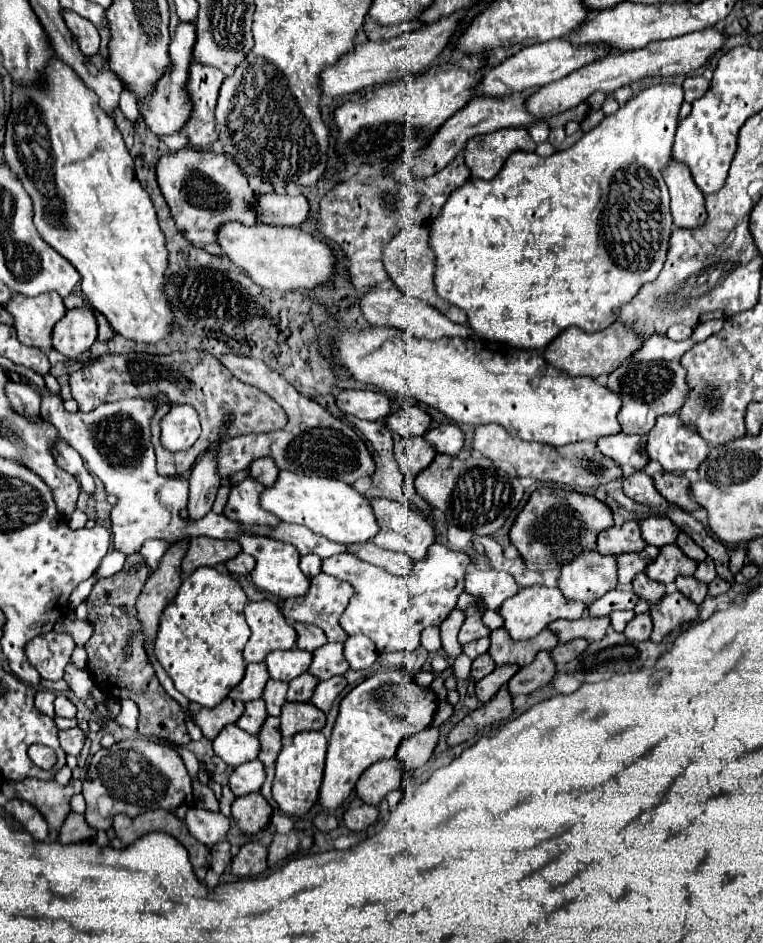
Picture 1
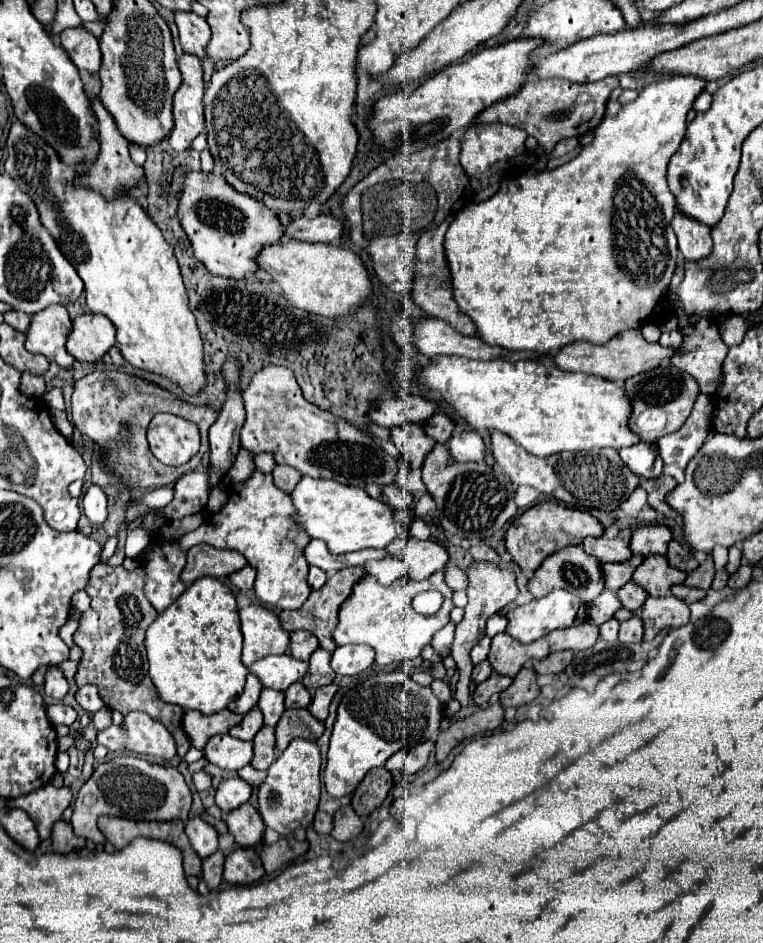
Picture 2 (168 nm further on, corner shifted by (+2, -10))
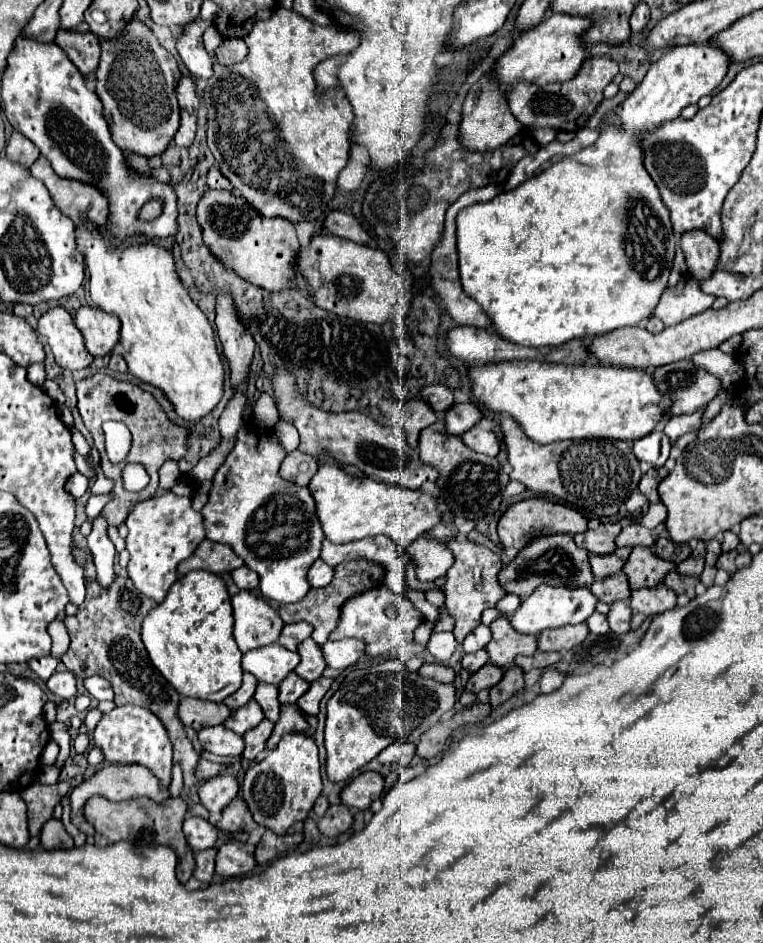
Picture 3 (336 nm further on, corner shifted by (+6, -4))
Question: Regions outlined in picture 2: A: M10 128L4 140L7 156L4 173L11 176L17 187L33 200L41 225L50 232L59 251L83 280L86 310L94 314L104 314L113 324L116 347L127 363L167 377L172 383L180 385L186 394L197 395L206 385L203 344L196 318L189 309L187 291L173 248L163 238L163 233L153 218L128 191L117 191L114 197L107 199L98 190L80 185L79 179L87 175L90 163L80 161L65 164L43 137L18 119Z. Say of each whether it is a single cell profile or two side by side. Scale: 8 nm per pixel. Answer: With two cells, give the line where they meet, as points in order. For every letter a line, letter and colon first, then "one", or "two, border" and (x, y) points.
A: one

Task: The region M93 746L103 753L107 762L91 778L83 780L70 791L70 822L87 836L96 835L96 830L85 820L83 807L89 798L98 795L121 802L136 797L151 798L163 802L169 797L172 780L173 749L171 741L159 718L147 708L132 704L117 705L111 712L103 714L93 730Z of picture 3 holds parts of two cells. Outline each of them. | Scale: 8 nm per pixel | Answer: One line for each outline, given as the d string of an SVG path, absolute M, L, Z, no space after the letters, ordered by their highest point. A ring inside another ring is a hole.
M117 705L100 717L92 734L93 746L103 753L107 764L145 766L156 776L161 790L169 789L174 762L171 741L163 723L147 708Z
M116 764L103 765L95 775L88 780L83 780L68 794L68 798L70 799L70 822L87 836L97 836L95 828L85 820L85 815L83 815L83 807L85 807L87 800L95 795L111 799L113 802L136 799L136 797L146 797L161 803L169 797L169 789L161 790L156 776L145 766Z

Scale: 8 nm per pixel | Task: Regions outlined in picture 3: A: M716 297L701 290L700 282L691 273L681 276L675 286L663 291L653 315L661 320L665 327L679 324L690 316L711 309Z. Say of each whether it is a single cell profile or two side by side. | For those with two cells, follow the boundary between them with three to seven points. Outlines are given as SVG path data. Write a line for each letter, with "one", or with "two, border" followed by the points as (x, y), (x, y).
A: one

